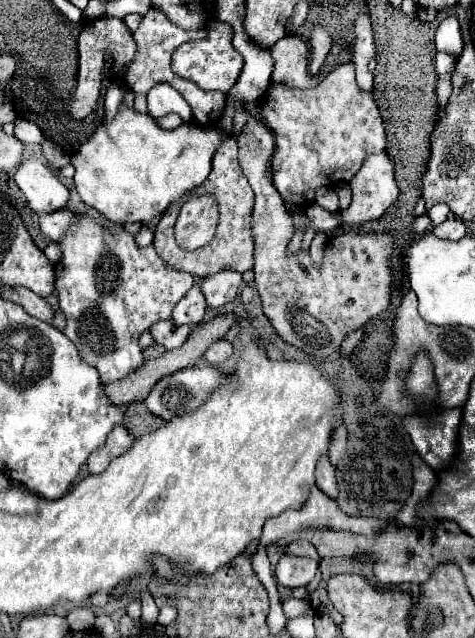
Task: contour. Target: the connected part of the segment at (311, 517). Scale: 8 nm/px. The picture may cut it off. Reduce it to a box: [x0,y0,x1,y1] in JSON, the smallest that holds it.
[259,486,385,546]

